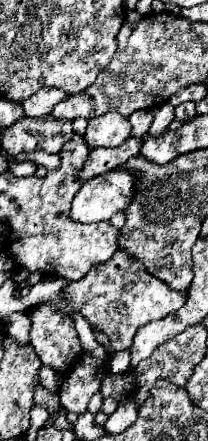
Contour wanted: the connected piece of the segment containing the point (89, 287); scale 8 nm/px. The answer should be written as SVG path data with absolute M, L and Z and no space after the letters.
M116 251L110 261L96 265L80 281L72 281L64 289L64 295L66 301L48 301L48 303L62 313L80 311L90 321L92 327L98 327L110 337L114 351L130 349L132 339L142 325L150 323L152 319L162 319L168 313L176 313L186 301L182 293L172 291L166 283L152 277L144 269L144 265L128 257L126 251Z

